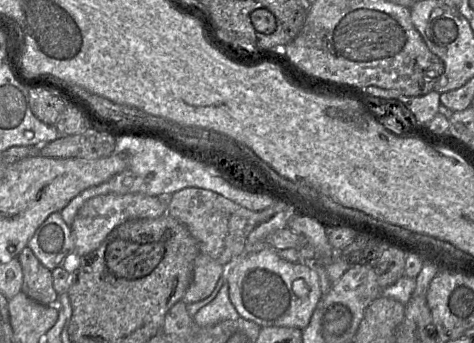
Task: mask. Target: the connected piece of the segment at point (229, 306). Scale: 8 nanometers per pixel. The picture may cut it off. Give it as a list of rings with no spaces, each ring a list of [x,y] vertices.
[[[225,282],[219,289],[215,298],[198,311],[193,316],[193,320],[196,325],[205,327],[239,317],[237,310],[230,301],[229,287]]]

